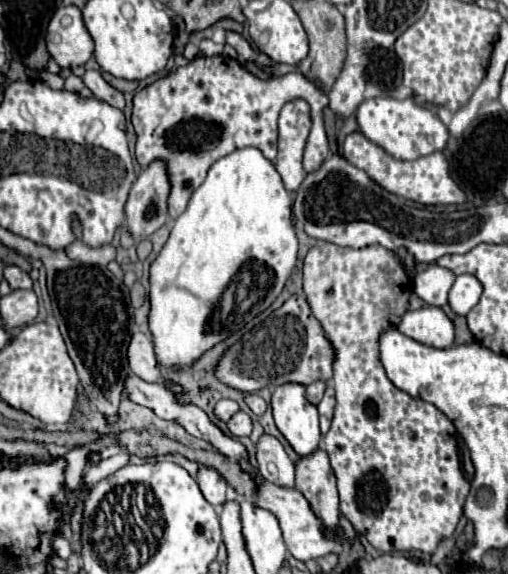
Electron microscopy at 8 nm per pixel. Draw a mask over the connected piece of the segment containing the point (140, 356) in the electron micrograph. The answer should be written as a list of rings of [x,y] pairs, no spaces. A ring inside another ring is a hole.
[[[134,333],[132,335],[132,339],[128,343],[128,365],[144,381],[164,383],[162,373],[156,365],[154,347],[152,347],[152,341],[150,341],[148,335],[144,335],[144,333]]]

